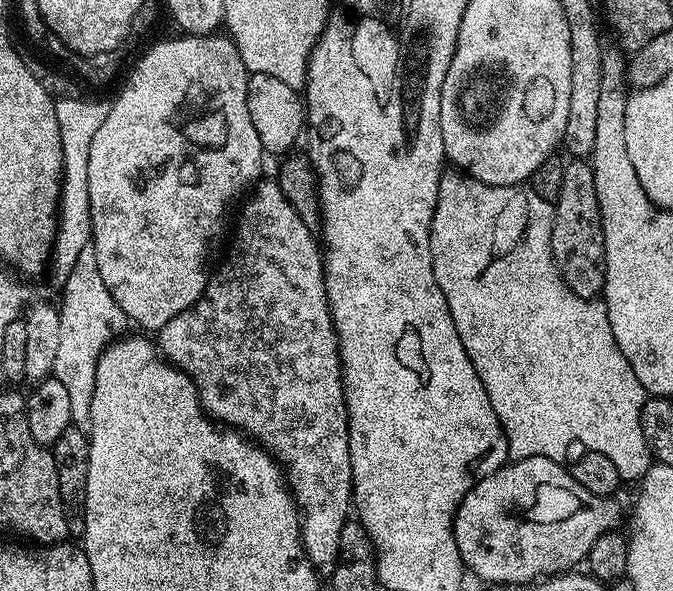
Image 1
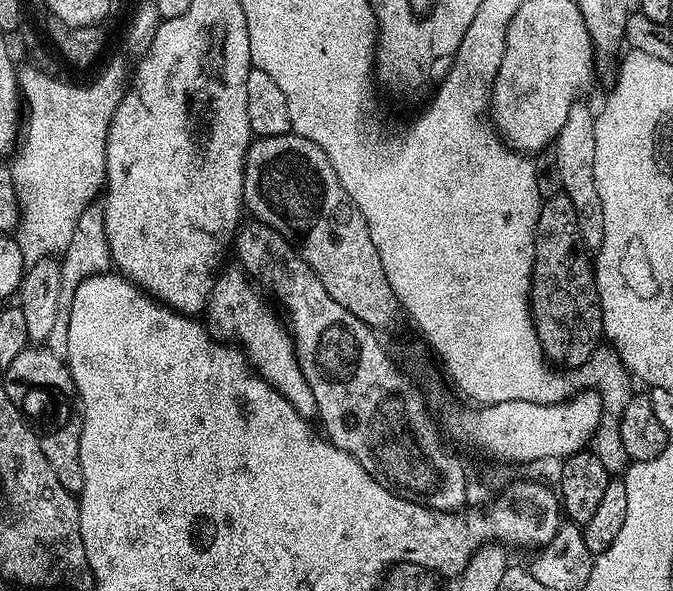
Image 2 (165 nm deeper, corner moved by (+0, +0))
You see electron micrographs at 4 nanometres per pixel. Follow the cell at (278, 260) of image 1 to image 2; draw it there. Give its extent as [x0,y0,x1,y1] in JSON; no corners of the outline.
[206,267,318,417]

